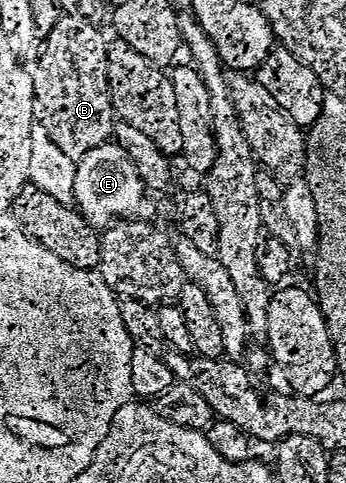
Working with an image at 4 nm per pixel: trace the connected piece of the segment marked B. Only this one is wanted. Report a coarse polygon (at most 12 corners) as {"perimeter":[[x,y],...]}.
{"perimeter":[[62,16],[34,80],[36,125],[79,160],[114,138],[110,42]]}

